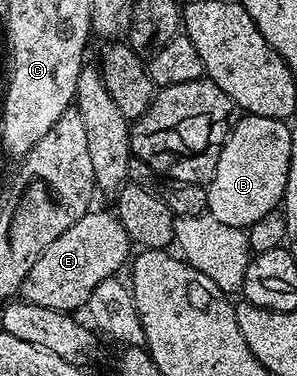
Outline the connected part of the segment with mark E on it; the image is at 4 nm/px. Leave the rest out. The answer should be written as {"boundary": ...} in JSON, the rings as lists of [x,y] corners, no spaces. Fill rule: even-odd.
{"boundary":[[[89,211],[77,219],[65,235],[57,235],[57,239],[45,247],[41,259],[28,270],[25,297],[30,304],[60,311],[82,310],[95,284],[106,277],[116,276],[120,272],[118,269],[128,264],[133,242],[125,227],[114,212],[95,212]]]}

